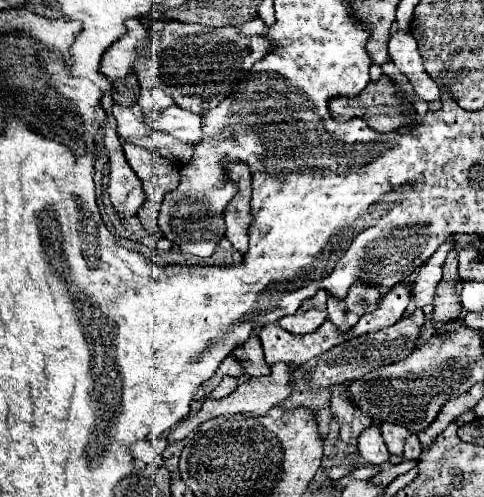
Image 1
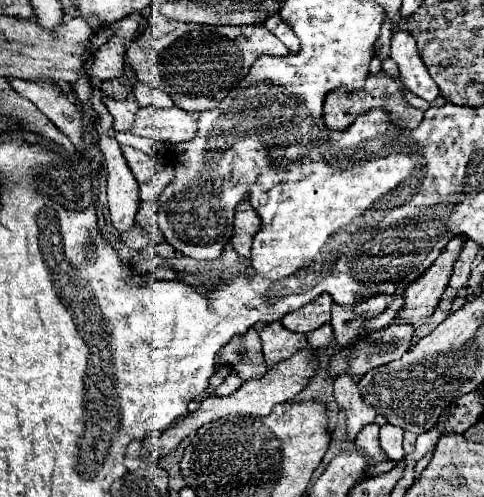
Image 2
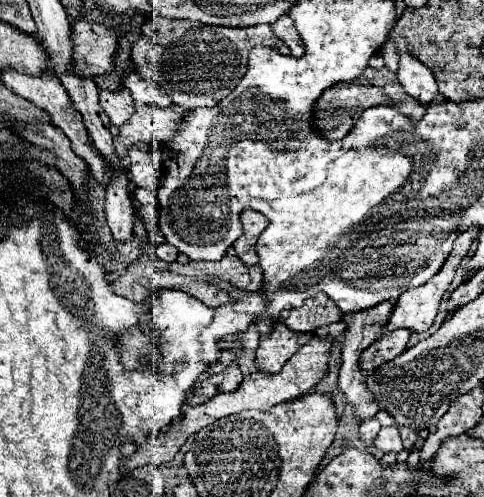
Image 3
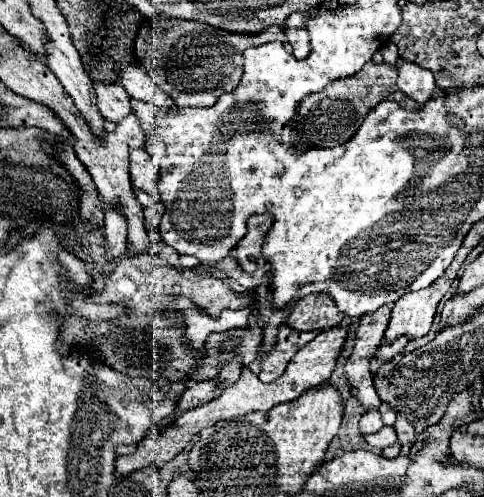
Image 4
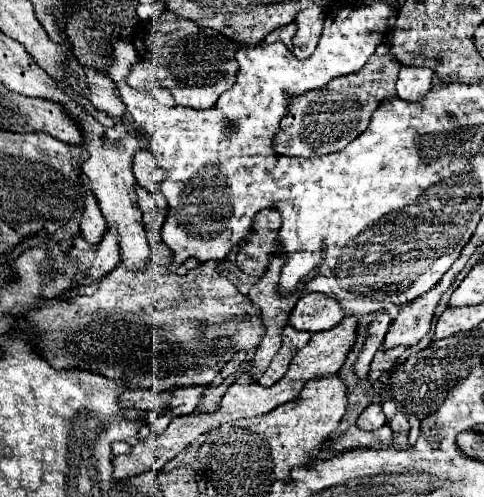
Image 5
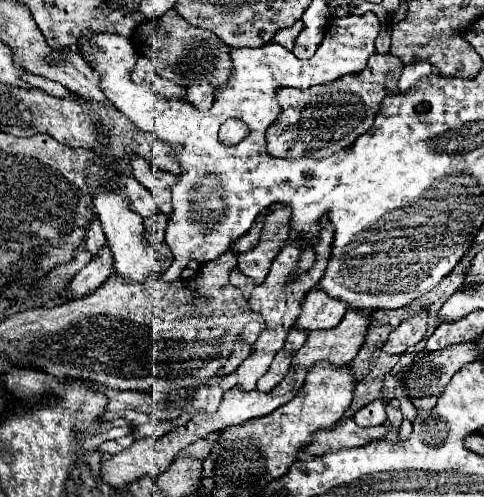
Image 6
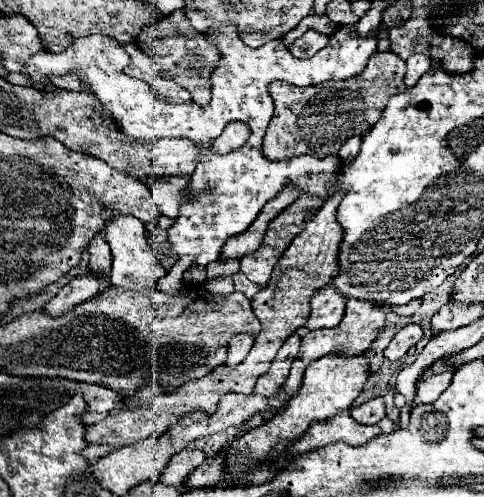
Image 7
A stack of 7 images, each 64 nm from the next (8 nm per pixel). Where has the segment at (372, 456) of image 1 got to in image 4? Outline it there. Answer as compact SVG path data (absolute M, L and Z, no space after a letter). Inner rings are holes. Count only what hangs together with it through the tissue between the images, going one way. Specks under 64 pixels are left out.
M372 410L372 412L366 412L362 418L360 418L360 430L364 436L368 434L374 434L382 428L382 420L380 420L380 412L378 410Z

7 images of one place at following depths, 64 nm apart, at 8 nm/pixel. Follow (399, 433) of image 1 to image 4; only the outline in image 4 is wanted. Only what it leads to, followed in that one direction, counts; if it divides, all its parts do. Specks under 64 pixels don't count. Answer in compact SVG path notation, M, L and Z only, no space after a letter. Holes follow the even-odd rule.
M384 426L382 430L378 430L376 434L370 434L366 436L368 444L374 446L374 448L388 448L388 446L394 446L398 444L398 438L396 438L396 430L390 428L390 426Z

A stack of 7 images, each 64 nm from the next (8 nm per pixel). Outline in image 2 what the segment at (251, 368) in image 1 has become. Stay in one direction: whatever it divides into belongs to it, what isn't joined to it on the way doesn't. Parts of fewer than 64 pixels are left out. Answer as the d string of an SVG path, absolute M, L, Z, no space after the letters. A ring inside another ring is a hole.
M248 330L248 336L232 338L224 348L218 360L218 366L228 364L242 380L264 376L266 362L262 358L262 344L256 330Z

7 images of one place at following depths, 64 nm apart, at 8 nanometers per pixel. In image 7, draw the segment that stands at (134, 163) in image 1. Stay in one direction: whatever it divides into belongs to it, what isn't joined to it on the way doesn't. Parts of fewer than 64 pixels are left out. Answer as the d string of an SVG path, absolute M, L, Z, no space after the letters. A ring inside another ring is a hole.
M148 176L148 178L144 178L144 184L150 186L152 198L158 204L160 212L164 216L176 218L178 216L178 200L180 200L184 186L188 184L188 176L168 176L168 178Z

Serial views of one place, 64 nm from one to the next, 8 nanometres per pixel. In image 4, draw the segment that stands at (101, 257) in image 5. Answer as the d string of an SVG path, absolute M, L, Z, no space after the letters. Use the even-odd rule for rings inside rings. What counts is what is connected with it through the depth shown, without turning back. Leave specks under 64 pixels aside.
M106 206L104 210L104 228L106 228L106 246L108 246L108 260L110 258L118 258L126 252L126 220L124 214L120 212L120 208L116 206Z

